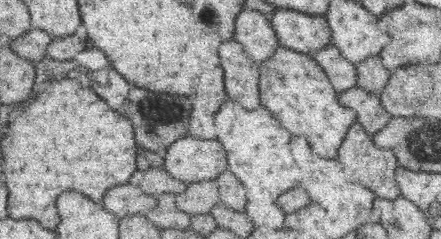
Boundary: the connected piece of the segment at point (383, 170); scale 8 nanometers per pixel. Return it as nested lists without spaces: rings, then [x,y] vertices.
[[[358,122],[348,129],[346,137],[338,148],[336,160],[343,164],[344,177],[350,183],[356,183],[356,185],[362,185],[362,187],[370,189],[376,194],[376,197],[384,197],[384,199],[394,201],[401,196],[395,176],[398,165],[391,157],[391,150],[376,146],[371,136],[364,131],[364,128]]]

